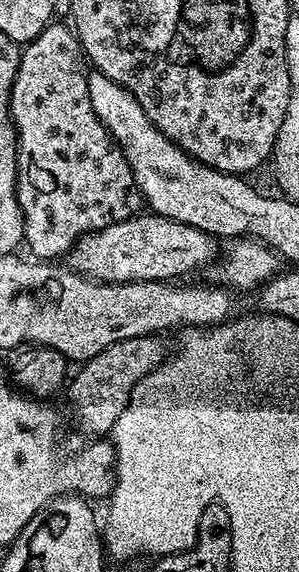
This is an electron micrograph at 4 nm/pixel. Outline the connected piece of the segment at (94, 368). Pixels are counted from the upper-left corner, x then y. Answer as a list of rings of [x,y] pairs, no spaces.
[[[158,335],[124,339],[120,343],[112,343],[112,347],[104,347],[104,351],[100,351],[100,355],[81,362],[79,369],[82,370],[75,377],[73,374],[68,381],[70,405],[74,408],[74,421],[78,424],[80,432],[98,433],[94,435],[109,434],[110,429],[116,423],[116,419],[120,417],[120,411],[124,411],[124,407],[128,403],[130,393],[136,387],[136,383],[167,361],[168,352],[166,353],[166,345],[162,340],[163,338]]]

